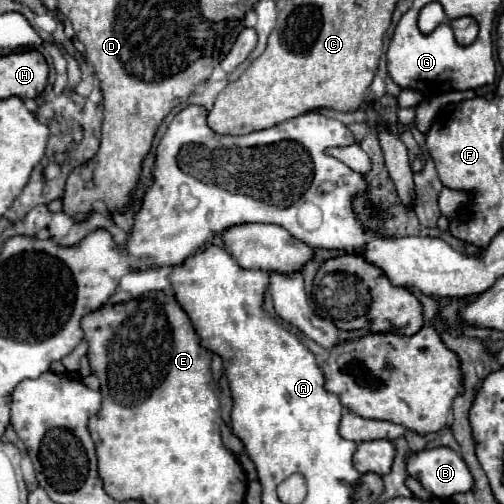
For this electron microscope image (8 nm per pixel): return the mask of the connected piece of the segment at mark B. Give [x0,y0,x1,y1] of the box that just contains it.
[406,446,474,498]

